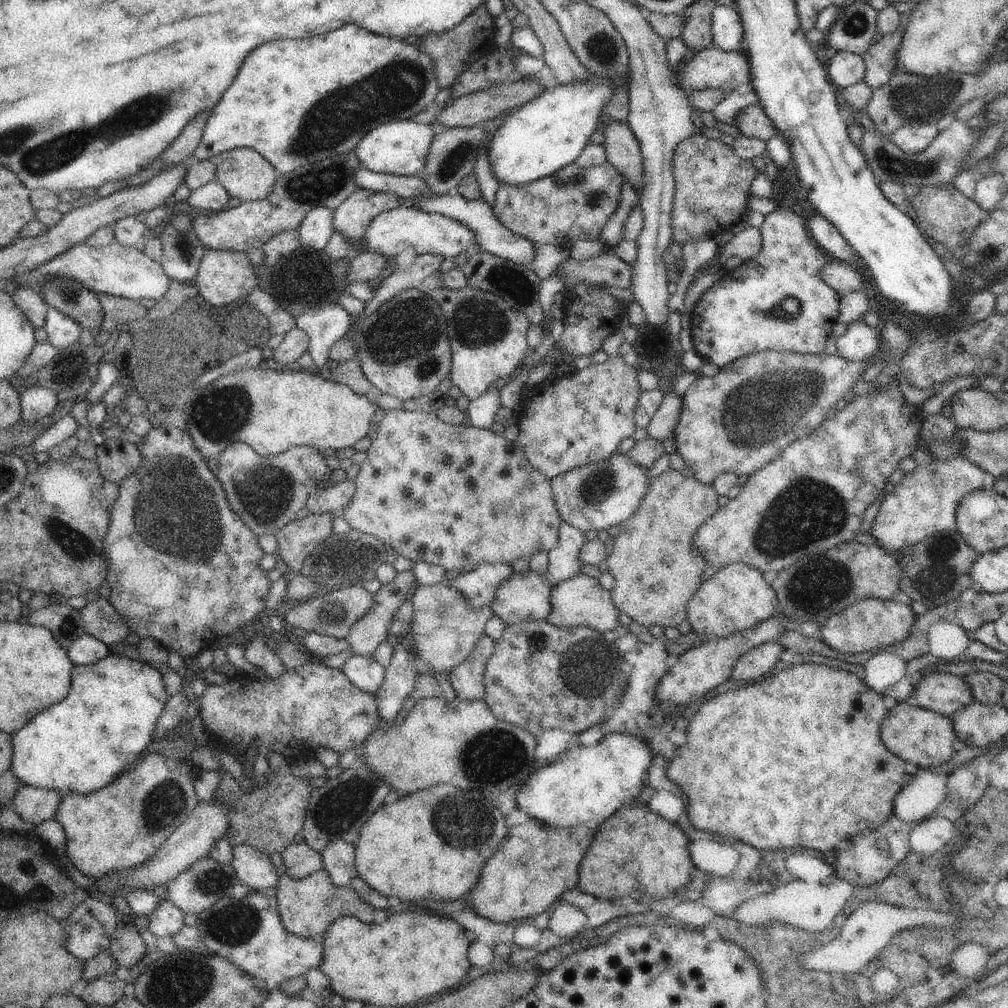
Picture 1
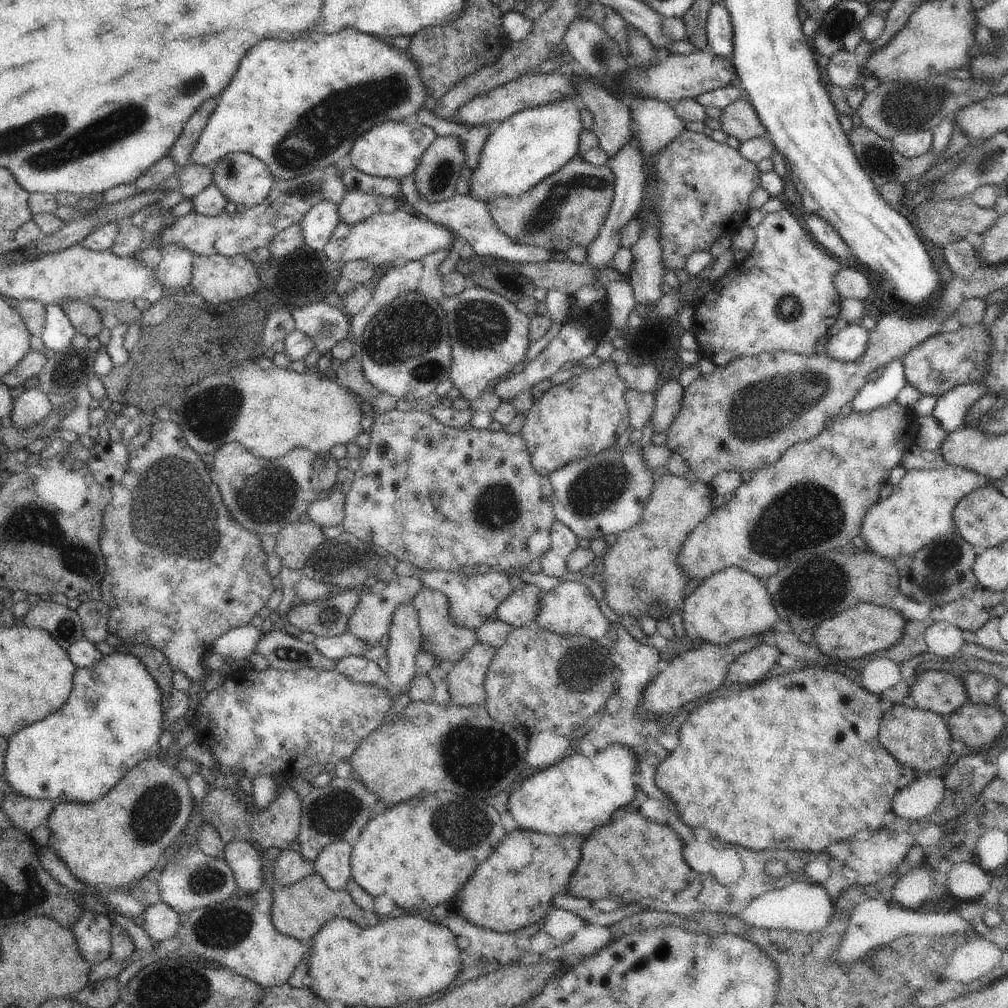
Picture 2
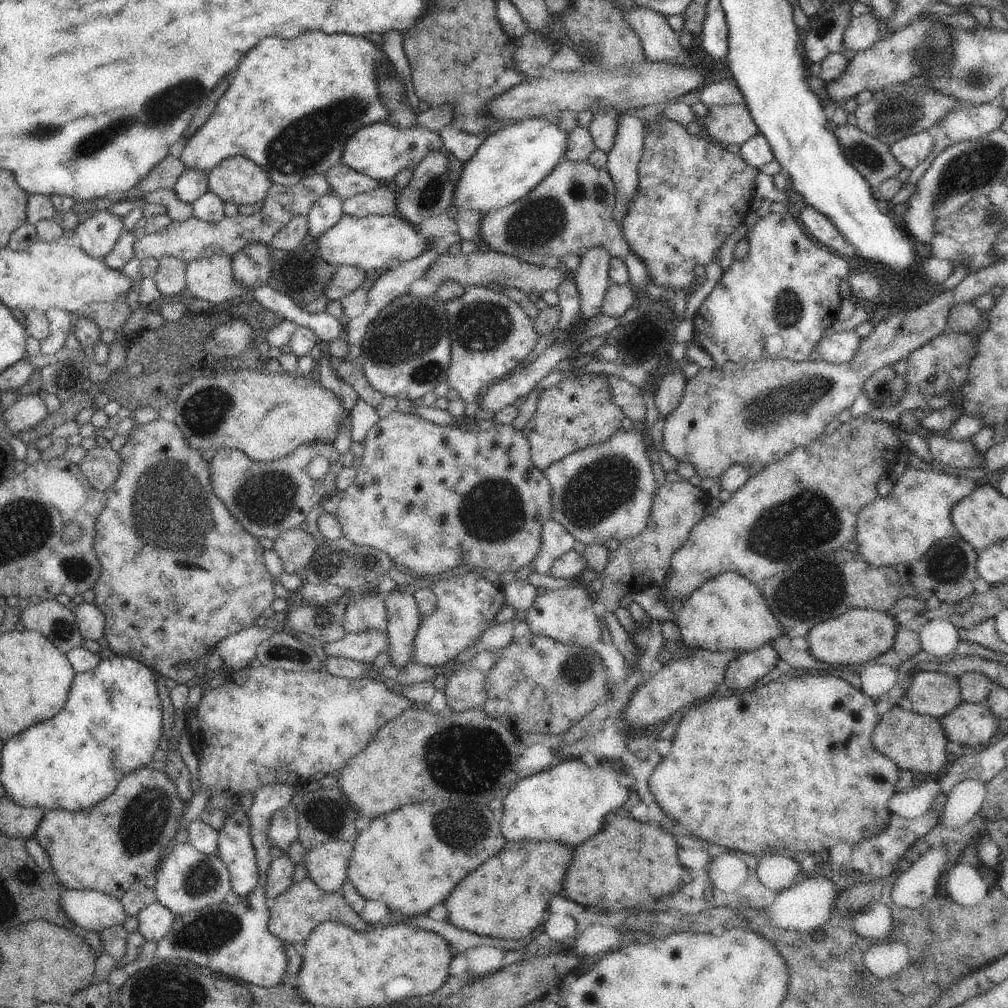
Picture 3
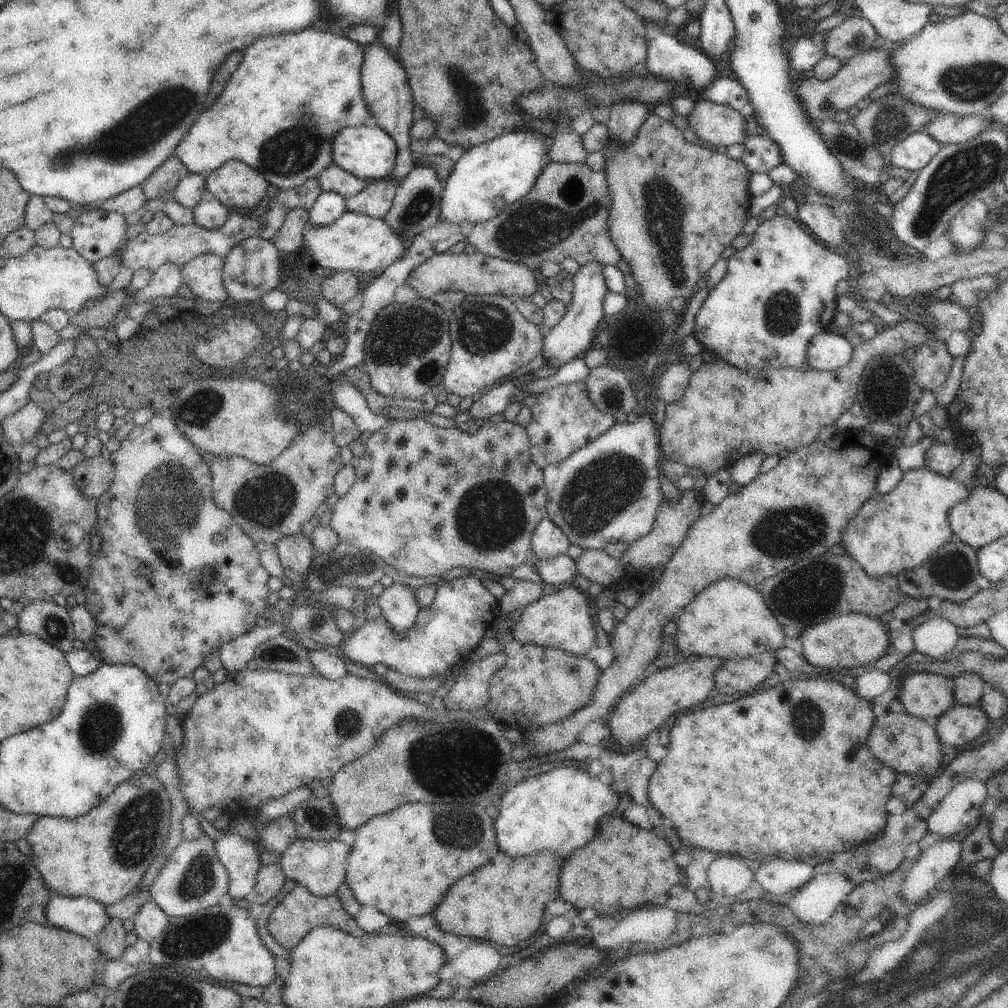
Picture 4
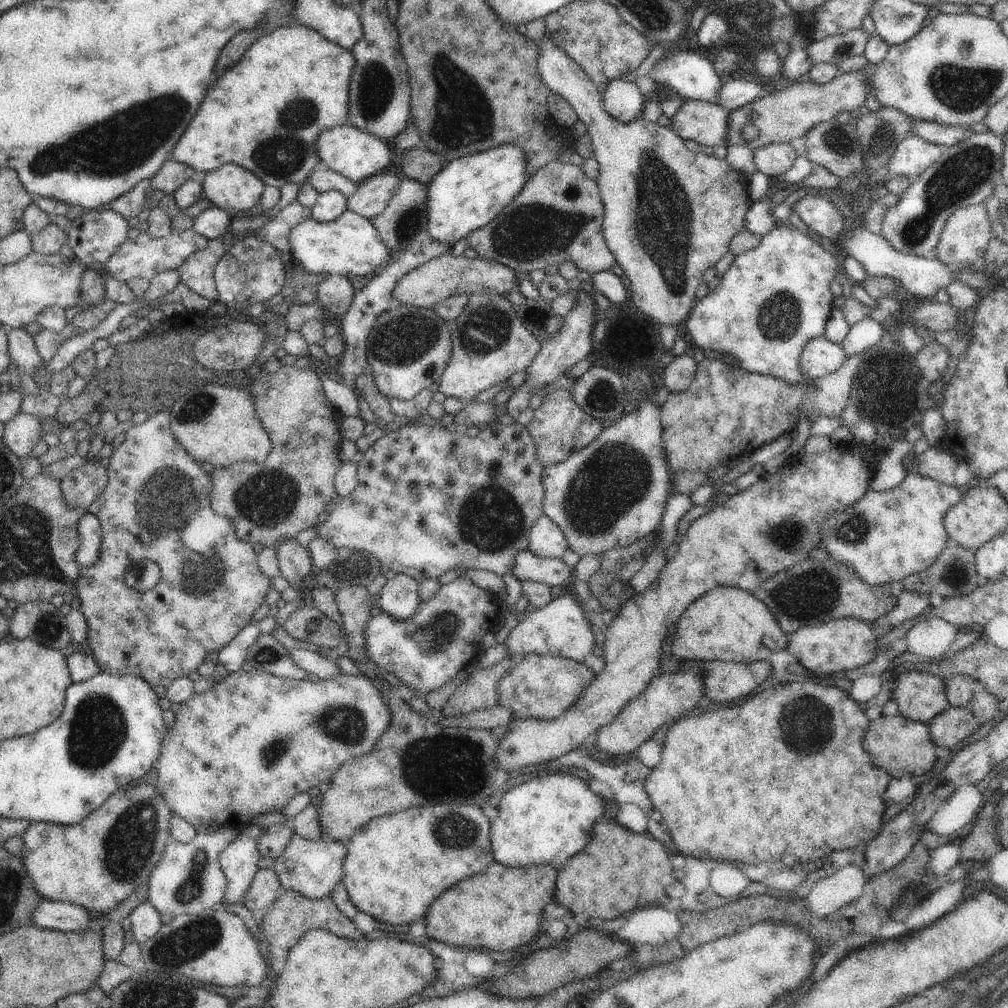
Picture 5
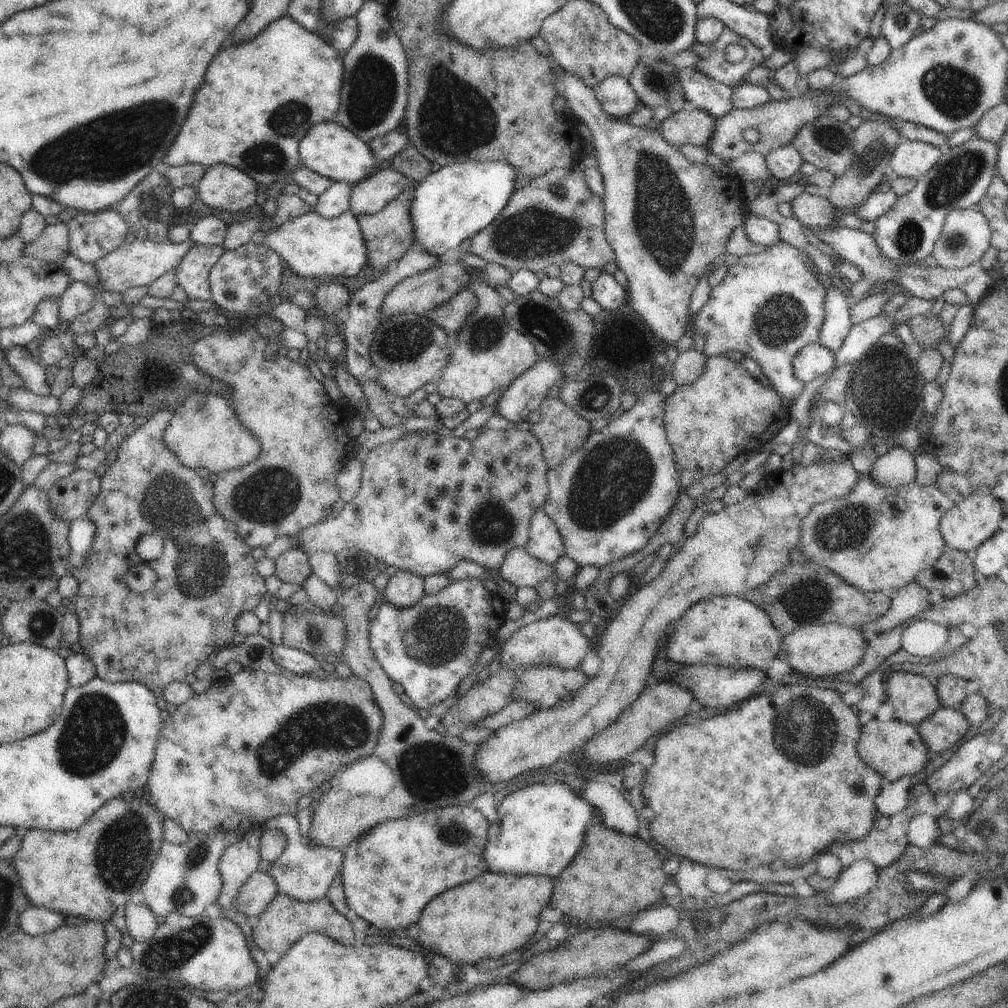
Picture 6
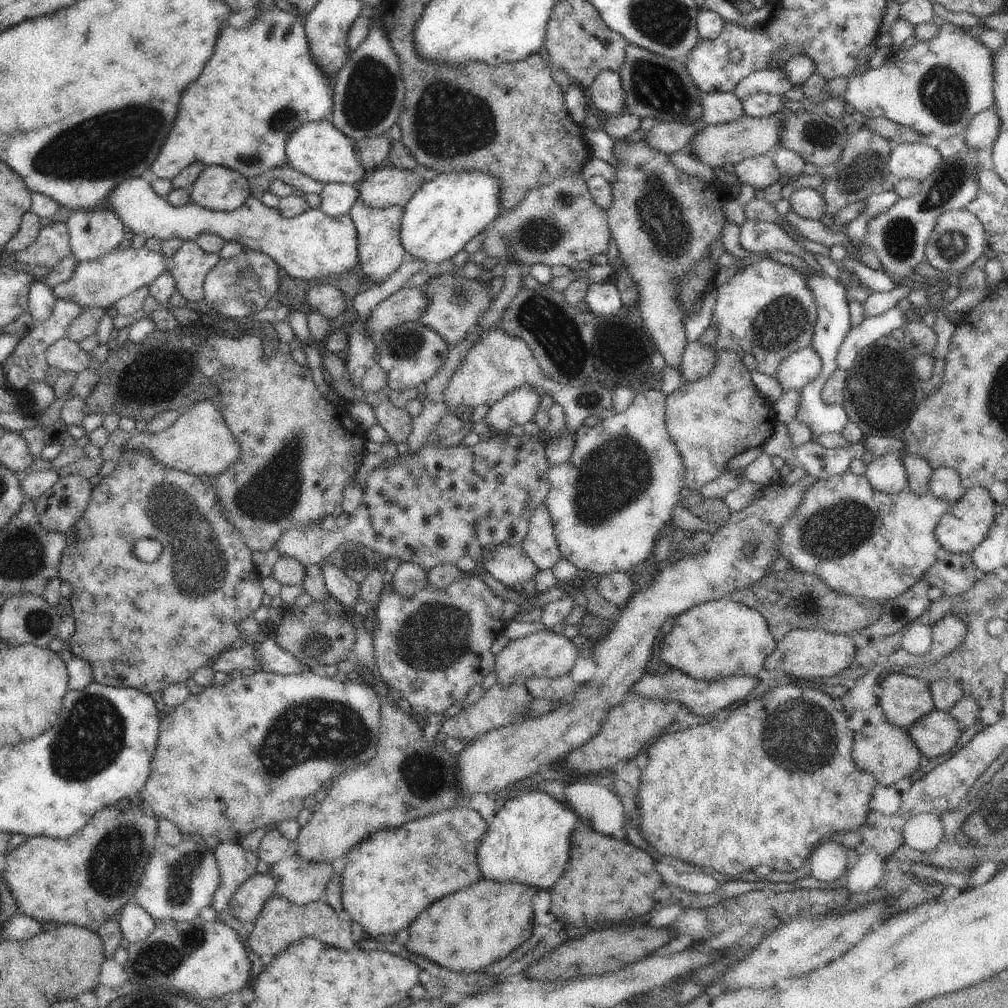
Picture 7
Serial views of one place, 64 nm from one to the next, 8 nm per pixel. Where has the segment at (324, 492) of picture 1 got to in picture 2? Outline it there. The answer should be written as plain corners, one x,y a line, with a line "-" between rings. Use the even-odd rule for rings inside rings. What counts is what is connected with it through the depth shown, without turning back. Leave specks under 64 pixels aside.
334,488
314,500
308,508
307,517
315,521
320,527
342,525
345,516
346,492
341,488

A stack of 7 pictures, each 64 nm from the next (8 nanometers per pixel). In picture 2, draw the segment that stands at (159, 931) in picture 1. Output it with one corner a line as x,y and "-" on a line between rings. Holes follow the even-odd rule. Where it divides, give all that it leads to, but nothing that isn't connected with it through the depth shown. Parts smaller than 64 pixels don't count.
158,901
150,905
142,914
142,928
154,942
165,941
177,934
181,926
179,913
166,902

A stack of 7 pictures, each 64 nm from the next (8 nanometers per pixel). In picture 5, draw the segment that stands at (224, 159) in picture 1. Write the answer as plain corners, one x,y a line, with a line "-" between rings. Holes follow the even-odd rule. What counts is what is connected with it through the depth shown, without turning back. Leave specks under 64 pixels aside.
226,163
205,175
203,198
225,211
244,212
256,207
264,184
243,166

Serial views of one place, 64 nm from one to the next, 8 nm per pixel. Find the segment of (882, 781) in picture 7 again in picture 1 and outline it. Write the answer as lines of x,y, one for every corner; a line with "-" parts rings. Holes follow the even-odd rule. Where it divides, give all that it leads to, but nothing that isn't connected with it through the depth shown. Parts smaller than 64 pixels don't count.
906,701
896,703
888,712
882,722
880,736
884,746
900,760
915,764
920,770
926,771
938,768
941,764
948,764
956,753
958,738
954,717
930,709
913,707

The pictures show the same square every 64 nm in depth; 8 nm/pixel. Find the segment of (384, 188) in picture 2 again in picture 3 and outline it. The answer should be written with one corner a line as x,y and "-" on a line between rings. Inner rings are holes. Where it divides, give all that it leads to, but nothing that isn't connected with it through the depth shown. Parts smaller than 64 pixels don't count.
345,164
332,166
325,173
326,180
330,188
338,194
338,198
345,201
349,196
354,196
363,192
370,192
383,185
390,185
389,182
374,180
360,172
354,172

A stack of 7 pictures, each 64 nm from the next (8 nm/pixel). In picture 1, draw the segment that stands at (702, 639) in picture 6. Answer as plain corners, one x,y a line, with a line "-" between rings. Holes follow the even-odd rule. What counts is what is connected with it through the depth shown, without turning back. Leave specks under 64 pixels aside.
744,562
718,570
712,578
701,584
688,604
687,619
692,625
691,631
704,634
708,639
712,636
730,637
778,613
779,601
770,580
768,574

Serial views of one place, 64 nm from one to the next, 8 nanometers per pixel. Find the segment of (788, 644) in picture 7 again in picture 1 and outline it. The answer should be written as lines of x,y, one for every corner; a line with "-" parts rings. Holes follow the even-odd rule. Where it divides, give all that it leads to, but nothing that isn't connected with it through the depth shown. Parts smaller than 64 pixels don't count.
869,597
857,601
822,624
821,640
842,653
880,652
887,646
898,645
908,640
908,634
916,619
917,616
914,616
912,608
906,606
904,602

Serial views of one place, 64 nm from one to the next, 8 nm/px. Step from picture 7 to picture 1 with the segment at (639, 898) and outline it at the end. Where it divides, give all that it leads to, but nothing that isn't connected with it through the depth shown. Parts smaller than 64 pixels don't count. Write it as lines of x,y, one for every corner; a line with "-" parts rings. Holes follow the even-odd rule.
636,802
631,806
625,806
596,830
595,840
588,848
584,859
581,860
579,884
576,888
580,887
582,892
610,901
618,901
624,896
634,896
636,900
648,896
656,900
662,895
681,894
693,885
691,875
696,871
689,850
691,842
680,826
676,826
672,820
651,811
648,804

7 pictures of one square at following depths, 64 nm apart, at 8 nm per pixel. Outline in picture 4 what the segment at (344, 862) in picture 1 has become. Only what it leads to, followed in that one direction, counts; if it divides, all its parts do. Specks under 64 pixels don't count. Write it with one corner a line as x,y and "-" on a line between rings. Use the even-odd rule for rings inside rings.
347,838
330,841
296,839
281,854
280,868
286,878
302,884
310,890
312,896
328,896
336,893
346,878
346,860
352,847

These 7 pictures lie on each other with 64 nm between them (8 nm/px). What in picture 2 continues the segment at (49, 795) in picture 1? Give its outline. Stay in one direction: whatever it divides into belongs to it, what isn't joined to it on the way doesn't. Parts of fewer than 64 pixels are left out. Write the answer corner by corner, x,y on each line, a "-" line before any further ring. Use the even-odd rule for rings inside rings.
12,792
5,797
1,809
10,816
17,829
30,834
35,827
46,824
55,806
47,799
32,799

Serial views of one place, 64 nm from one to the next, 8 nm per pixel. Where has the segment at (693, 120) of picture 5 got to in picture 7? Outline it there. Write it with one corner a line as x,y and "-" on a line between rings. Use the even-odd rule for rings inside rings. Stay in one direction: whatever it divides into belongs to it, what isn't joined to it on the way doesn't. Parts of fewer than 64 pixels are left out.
703,121
703,126
696,126
698,122
690,122
690,124
674,124
674,122
665,122
664,124
657,124
650,130
646,131
644,138
648,148
656,148
658,152
664,154
674,154
681,148
688,147
690,140
699,134
699,132
706,127

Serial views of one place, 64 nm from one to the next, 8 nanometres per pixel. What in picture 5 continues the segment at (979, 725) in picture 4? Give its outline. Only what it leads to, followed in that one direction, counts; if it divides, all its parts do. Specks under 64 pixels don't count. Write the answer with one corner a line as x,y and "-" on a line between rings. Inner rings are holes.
948,707
927,723
932,742
938,749
952,748
969,739
981,724
968,707

